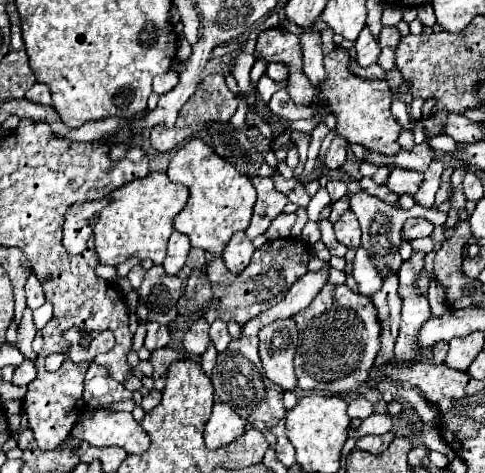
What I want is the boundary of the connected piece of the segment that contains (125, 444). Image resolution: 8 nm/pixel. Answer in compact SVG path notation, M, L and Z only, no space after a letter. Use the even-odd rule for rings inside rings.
M97 408L89 420L77 422L75 428L71 430L75 438L89 442L91 446L119 446L127 450L129 454L143 454L149 448L149 436L141 428L141 424L131 416L131 412L121 412L121 410L109 410L109 408Z

